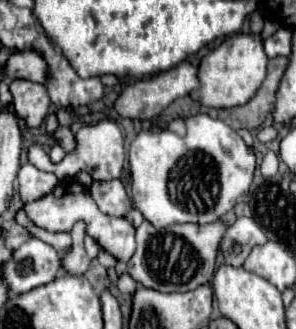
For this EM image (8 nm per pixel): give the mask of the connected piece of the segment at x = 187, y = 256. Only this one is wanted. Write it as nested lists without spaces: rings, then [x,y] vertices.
[[[147,220],[137,228],[137,250],[127,262],[127,274],[141,284],[143,288],[159,290],[165,294],[171,292],[189,292],[201,284],[209,284],[215,264],[219,242],[225,234],[221,222],[213,224],[175,224],[167,228],[153,228]]]

